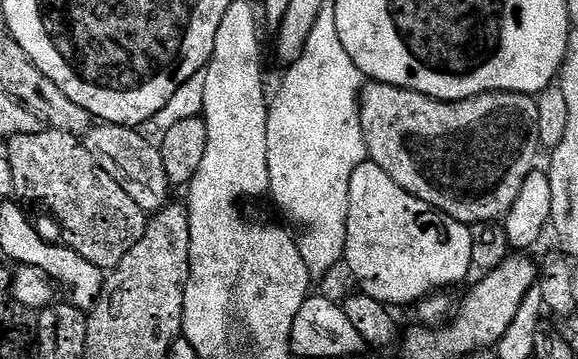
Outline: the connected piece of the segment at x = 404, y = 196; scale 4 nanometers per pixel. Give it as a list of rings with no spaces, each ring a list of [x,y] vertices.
[[[365,162],[358,166],[358,170],[354,170],[354,174],[350,178],[348,221],[346,222],[346,250],[344,251],[343,263],[345,265],[348,264],[349,270],[356,275],[356,280],[360,283],[359,291],[363,293],[363,295],[374,298],[378,302],[389,306],[395,306],[395,304],[409,304],[409,306],[415,306],[428,296],[439,293],[441,290],[448,290],[451,284],[460,284],[467,278],[468,272],[471,273],[473,271],[472,255],[470,254],[471,245],[472,230],[469,225],[458,222],[454,218],[450,218],[445,212],[439,212],[438,209],[431,208],[426,202],[414,198],[414,194],[402,190],[402,186],[398,186],[398,182],[394,182],[394,178],[390,178],[390,174],[386,174],[386,170],[382,170],[382,166],[371,162]]]

